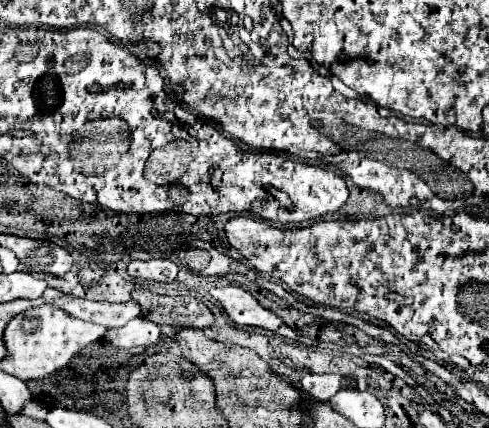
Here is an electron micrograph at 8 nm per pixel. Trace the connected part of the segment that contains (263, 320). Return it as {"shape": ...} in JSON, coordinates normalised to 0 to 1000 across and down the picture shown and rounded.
{"shape":[[[481,666],[440,671],[440,675],[431,675],[431,689],[452,708],[460,731],[485,759],[538,764],[538,769],[566,773],[573,783],[609,799],[620,797],[620,792],[632,792],[603,778],[599,769],[579,757],[579,750],[558,727],[530,713],[530,703],[513,685],[497,680],[493,671],[481,671]]]}

